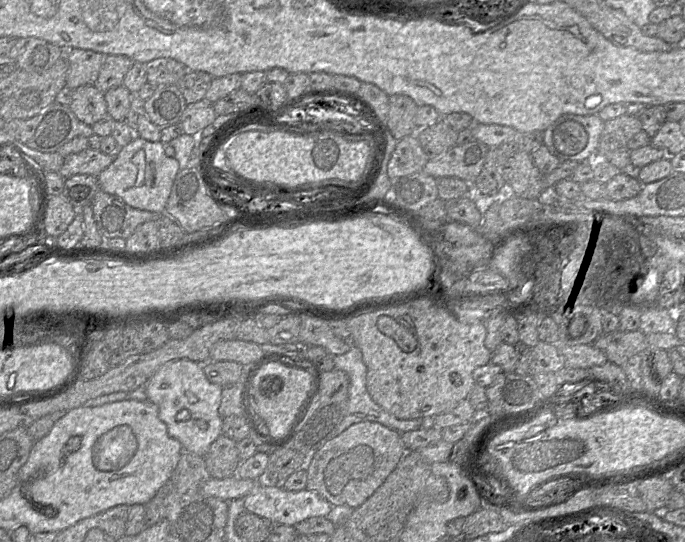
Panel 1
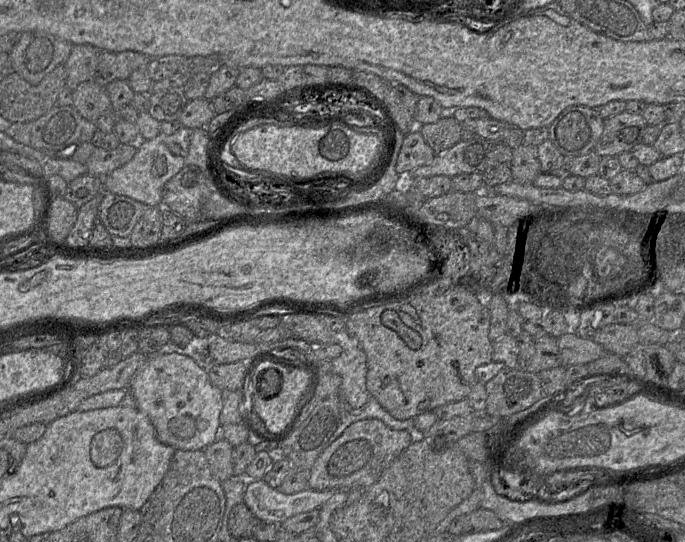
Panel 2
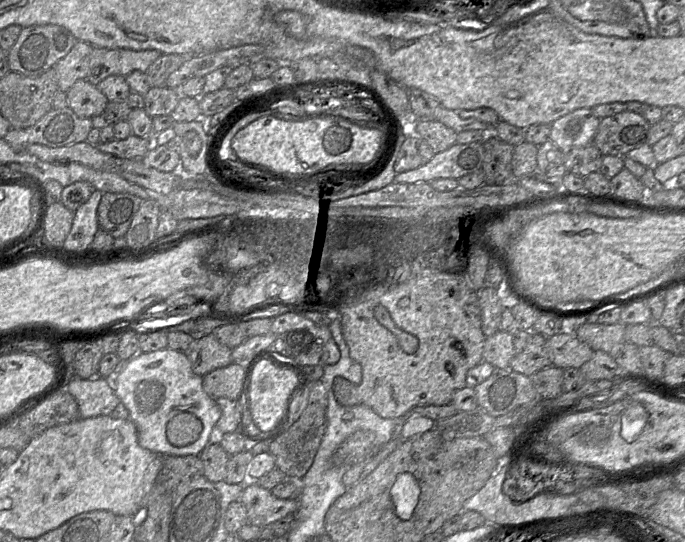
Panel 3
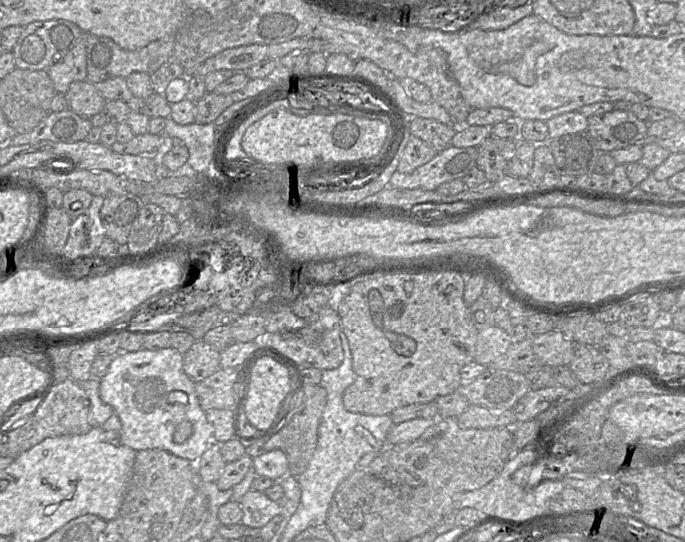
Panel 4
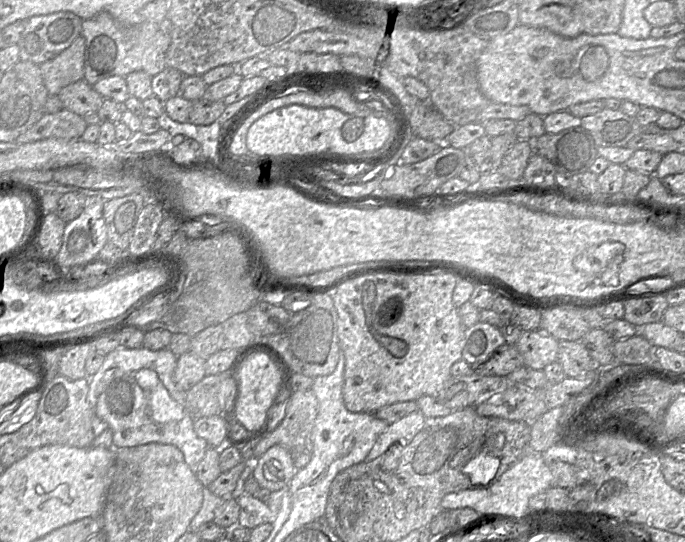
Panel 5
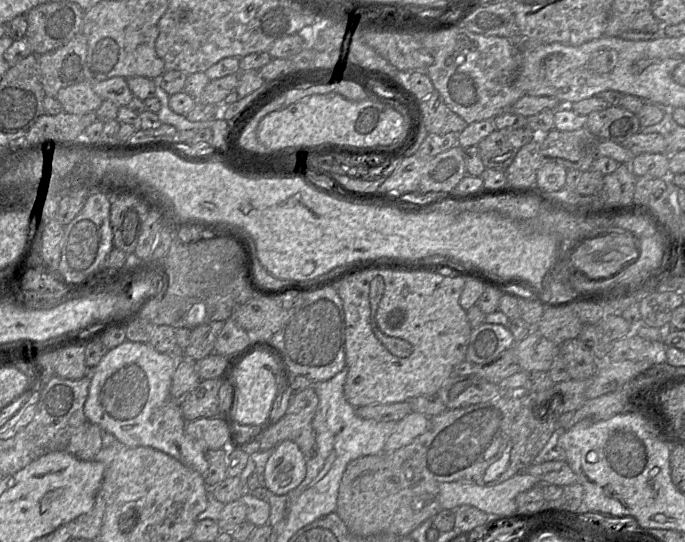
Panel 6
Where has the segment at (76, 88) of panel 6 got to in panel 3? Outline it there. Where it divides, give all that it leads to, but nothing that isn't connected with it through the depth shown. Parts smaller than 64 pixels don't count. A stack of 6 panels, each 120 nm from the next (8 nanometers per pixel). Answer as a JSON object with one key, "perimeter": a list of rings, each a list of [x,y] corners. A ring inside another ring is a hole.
{"perimeter":[[[86,79],[77,80],[66,92],[66,97],[68,107],[80,118],[102,115],[108,103],[97,86]]]}

